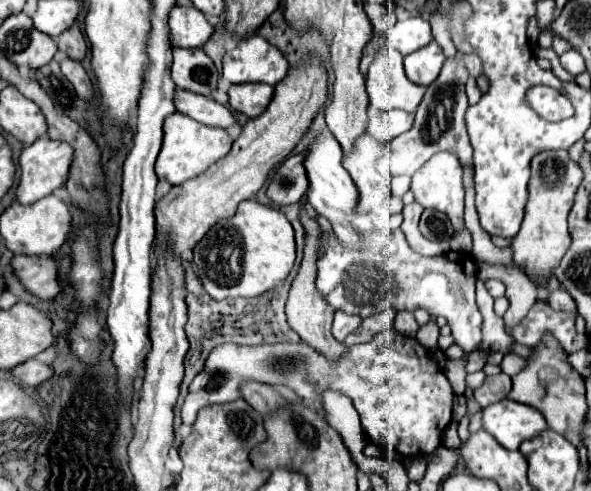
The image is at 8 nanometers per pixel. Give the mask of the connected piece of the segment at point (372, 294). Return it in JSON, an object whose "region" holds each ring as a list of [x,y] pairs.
{"region":[[[400,229],[392,233],[380,233],[370,243],[370,235],[364,235],[362,241],[366,243],[364,251],[352,251],[344,247],[336,237],[326,237],[322,243],[322,255],[318,257],[318,279],[316,287],[318,291],[328,299],[328,303],[334,309],[342,309],[346,313],[360,315],[362,319],[368,315],[378,313],[378,309],[386,309],[386,303],[394,307],[396,311],[414,311],[416,307],[424,307],[432,317],[446,317],[448,325],[452,329],[452,335],[456,337],[456,345],[464,349],[464,353],[472,353],[480,339],[482,339],[482,315],[476,307],[474,299],[474,283],[476,283],[476,265],[472,263],[472,255],[450,251],[446,255],[438,257],[422,257],[414,253],[406,237]]]}

